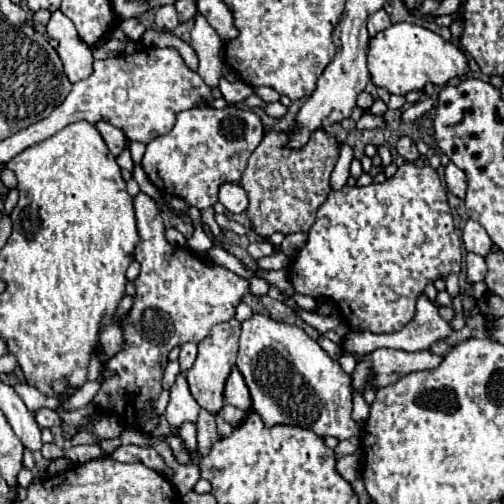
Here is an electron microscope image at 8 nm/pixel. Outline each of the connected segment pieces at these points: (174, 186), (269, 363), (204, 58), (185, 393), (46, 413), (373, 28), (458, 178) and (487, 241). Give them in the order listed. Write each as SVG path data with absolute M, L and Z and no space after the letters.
M228 105L224 109L192 107L176 117L170 133L152 139L142 157L142 169L148 179L168 195L186 199L198 209L218 201L218 187L224 181L240 181L248 157L264 137L264 125L256 111Z
M254 313L248 321L242 323L240 335L240 349L236 367L242 373L250 399L252 411L260 415L266 427L274 425L294 425L314 431L318 437L336 437L336 439L350 439L360 437L360 425L352 419L352 391L350 391L350 375L342 371L340 363L334 361L312 337L308 337L300 327L290 323L274 321L266 315Z
M198 13L194 17L190 45L198 53L198 59L200 59L198 75L204 79L204 83L210 89L216 89L222 77L222 59L220 59L222 41L218 33L208 25L204 16Z
M178 373L174 385L170 387L170 401L168 401L168 407L166 407L166 413L164 413L166 421L172 427L180 427L186 421L196 423L198 411L200 411L200 405L192 397L184 373Z
M46 407L36 411L34 419L40 427L60 427L62 425L62 417L54 409L46 409Z
M384 9L376 11L376 13L368 19L368 31L370 31L370 37L374 37L376 33L384 31L384 29L386 29L386 27L390 27L390 25L392 25L392 23L390 23L388 13L386 13Z
M448 163L446 171L444 171L444 179L446 179L448 189L450 189L456 197L464 199L464 195L466 195L466 183L468 183L466 173L464 173L460 167L456 167L454 163Z
M472 219L466 223L462 239L464 239L466 251L478 253L478 255L482 255L482 257L486 257L486 255L492 251L492 247L494 247L494 243L492 243L492 239L488 237L488 233L484 231L484 227L482 227L480 223L472 221Z

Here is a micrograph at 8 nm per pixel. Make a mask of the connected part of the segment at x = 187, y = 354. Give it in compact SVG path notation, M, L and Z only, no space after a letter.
M184 343L184 345L180 347L180 357L178 357L180 369L186 373L186 371L192 367L194 359L196 359L196 343Z

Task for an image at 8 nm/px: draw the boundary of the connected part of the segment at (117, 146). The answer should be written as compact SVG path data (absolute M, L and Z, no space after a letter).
M98 121L94 127L96 127L98 133L102 135L102 139L104 139L104 143L108 145L110 153L112 153L112 155L120 155L122 149L124 149L124 133L122 133L118 127L110 125L108 121Z

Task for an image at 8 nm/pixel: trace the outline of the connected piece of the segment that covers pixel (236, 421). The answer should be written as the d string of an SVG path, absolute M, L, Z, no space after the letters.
M222 405L222 409L218 411L218 415L222 415L224 421L230 423L232 427L238 427L246 419L246 413L240 411L240 409L236 409L236 407L232 407L232 405Z

